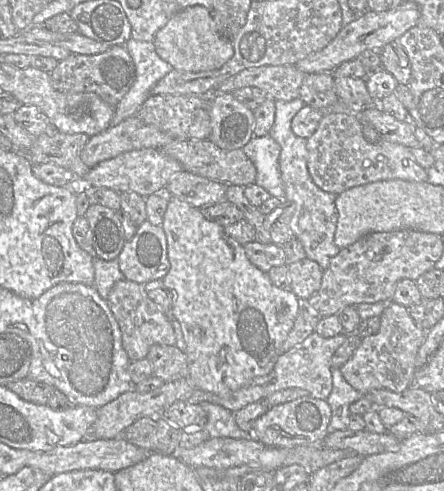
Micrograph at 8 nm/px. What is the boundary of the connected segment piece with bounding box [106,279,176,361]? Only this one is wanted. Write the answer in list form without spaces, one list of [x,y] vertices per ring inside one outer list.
[[[129,280],[117,281],[106,299],[122,334],[122,345],[131,361],[146,358],[152,345],[174,346],[176,336],[169,318],[152,301],[145,291],[145,284]]]

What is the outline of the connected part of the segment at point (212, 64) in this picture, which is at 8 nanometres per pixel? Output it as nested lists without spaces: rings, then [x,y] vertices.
[[[201,5],[189,6],[174,15],[155,35],[153,40],[159,57],[174,69],[201,72],[222,67],[234,54],[232,40],[222,36],[209,11]]]

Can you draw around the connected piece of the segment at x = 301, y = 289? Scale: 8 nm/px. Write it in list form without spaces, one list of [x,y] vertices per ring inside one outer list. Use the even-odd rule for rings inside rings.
[[[308,258],[287,265],[292,292],[301,301],[308,300],[320,289],[324,271],[317,262]]]

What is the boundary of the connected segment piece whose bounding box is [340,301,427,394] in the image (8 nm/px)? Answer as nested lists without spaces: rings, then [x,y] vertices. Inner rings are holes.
[[[394,301],[385,308],[380,319],[379,331],[362,338],[350,359],[340,367],[346,381],[362,394],[373,389],[402,392],[414,385],[416,357],[427,332],[415,323],[408,308]]]

